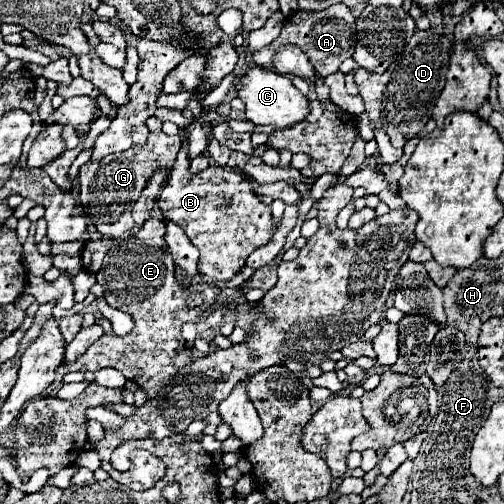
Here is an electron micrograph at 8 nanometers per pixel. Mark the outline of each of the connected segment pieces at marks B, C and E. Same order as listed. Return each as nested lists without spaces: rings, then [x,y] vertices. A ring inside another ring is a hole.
[[[182,135],[182,147],[172,167],[172,175],[158,197],[158,207],[164,217],[180,225],[192,245],[198,247],[198,271],[212,281],[230,281],[244,267],[248,255],[272,239],[276,225],[270,207],[254,195],[250,181],[240,181],[240,175],[234,175],[232,169],[230,177],[218,177],[216,167],[214,173],[190,173],[187,149],[188,137]],[[220,179],[222,189],[214,189]]]
[[[250,67],[236,89],[236,95],[246,105],[246,119],[254,125],[274,125],[274,127],[290,127],[300,123],[308,115],[308,99],[292,85],[290,77],[278,75],[264,67]]]
[[[148,219],[134,237],[130,239],[124,237],[108,249],[104,257],[104,265],[96,275],[96,281],[104,287],[104,299],[110,307],[132,315],[134,329],[124,337],[102,335],[84,353],[84,357],[80,357],[80,361],[60,365],[56,369],[60,377],[73,371],[86,373],[86,371],[98,371],[102,367],[114,367],[122,371],[126,379],[138,383],[138,387],[144,389],[146,397],[150,399],[156,397],[156,393],[166,385],[170,377],[174,377],[178,369],[182,369],[192,361],[190,349],[182,339],[182,325],[186,321],[192,323],[200,321],[206,309],[216,304],[220,287],[200,283],[198,291],[204,291],[206,303],[202,307],[188,309],[184,305],[184,295],[188,295],[188,289],[176,281],[174,275],[176,267],[172,255],[168,253],[164,233],[166,229],[162,219]]]

